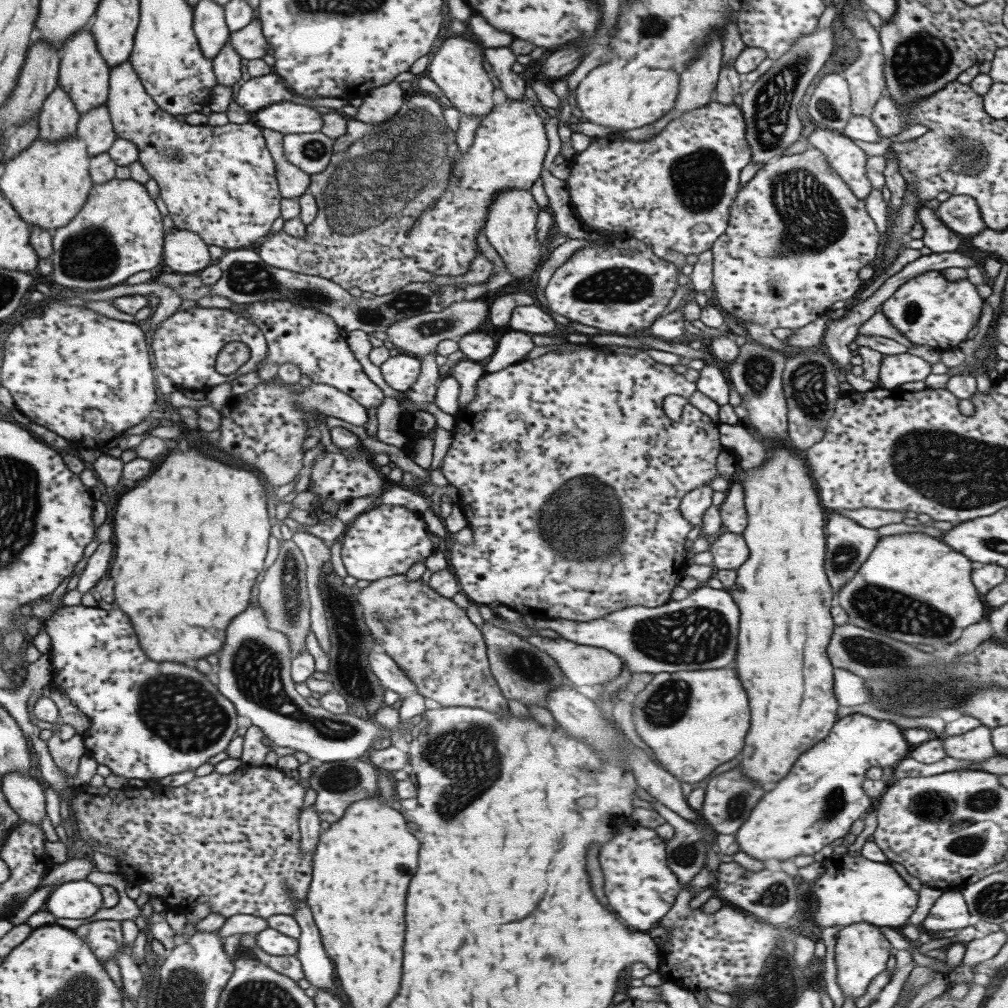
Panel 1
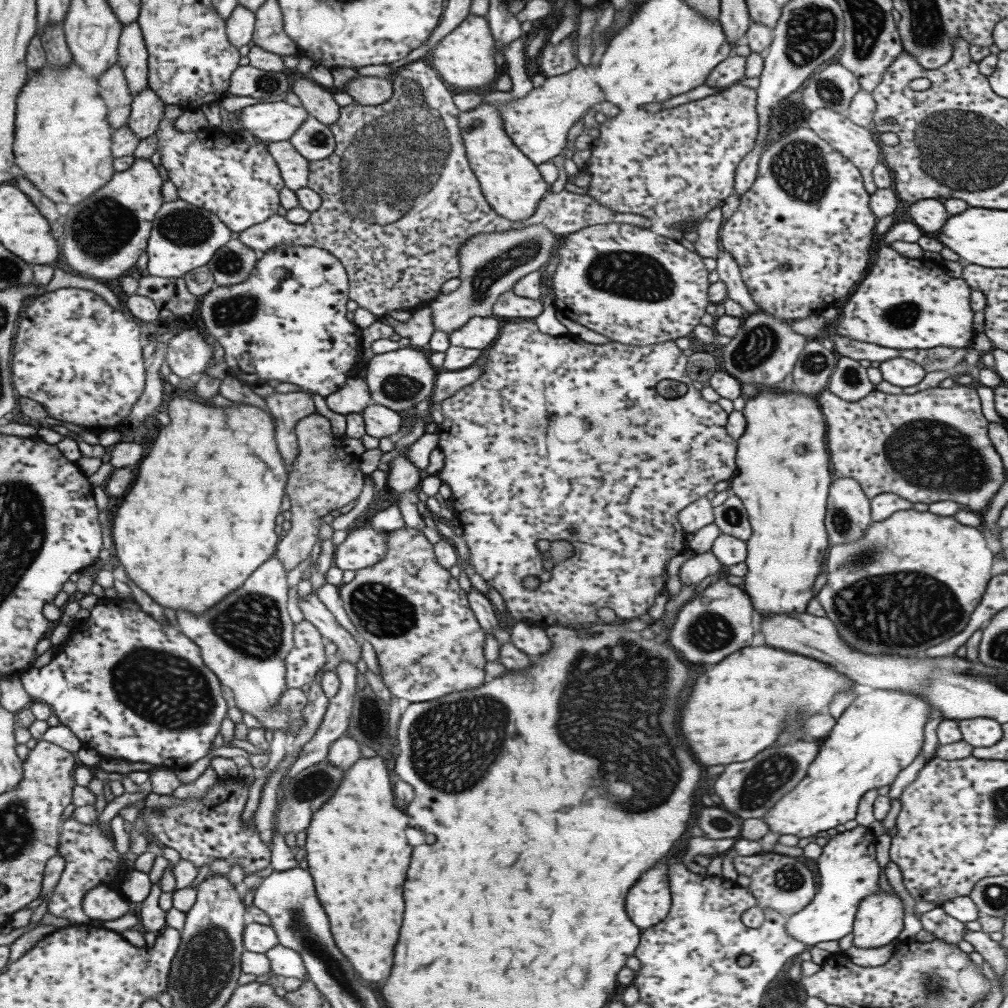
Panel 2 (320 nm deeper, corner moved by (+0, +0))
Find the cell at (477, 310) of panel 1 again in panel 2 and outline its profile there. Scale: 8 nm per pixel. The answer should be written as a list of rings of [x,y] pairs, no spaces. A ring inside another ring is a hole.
[[[529,225],[523,230],[509,229],[498,233],[479,233],[459,245],[460,285],[451,293],[439,293],[427,306],[432,310],[433,332],[449,335],[462,327],[472,316],[493,316],[492,308],[498,296],[512,290],[523,275],[548,266],[555,252],[555,235],[543,225]]]

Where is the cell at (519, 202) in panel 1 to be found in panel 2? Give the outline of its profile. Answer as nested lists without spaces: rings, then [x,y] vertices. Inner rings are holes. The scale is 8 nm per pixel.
[[[483,101],[475,108],[460,110],[458,128],[469,168],[480,184],[487,204],[499,216],[513,222],[531,216],[536,204],[549,191],[549,185],[541,178],[536,164],[505,136],[497,107]]]

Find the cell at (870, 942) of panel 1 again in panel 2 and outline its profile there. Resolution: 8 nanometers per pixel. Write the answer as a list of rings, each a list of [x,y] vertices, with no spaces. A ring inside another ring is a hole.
[[[877,890],[859,901],[852,924],[855,948],[881,948],[903,928],[903,902],[896,893]]]

